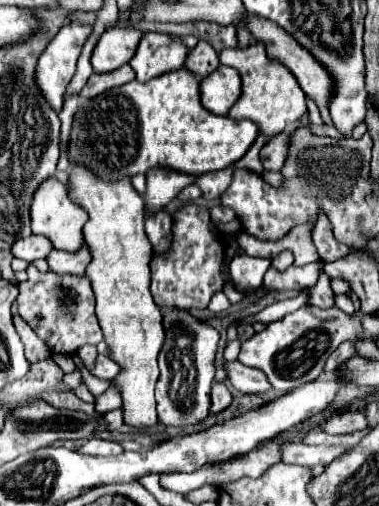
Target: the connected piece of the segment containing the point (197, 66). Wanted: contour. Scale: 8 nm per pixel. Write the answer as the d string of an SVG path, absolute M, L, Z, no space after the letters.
M199 42L187 56L185 60L185 68L191 70L193 74L197 74L199 78L209 76L211 72L215 72L219 68L219 56L213 50L213 46L209 46L207 42Z

